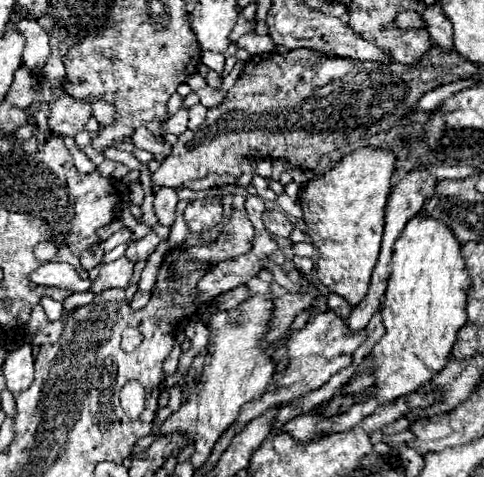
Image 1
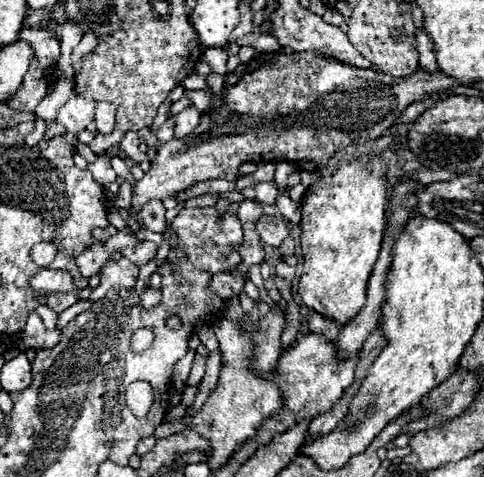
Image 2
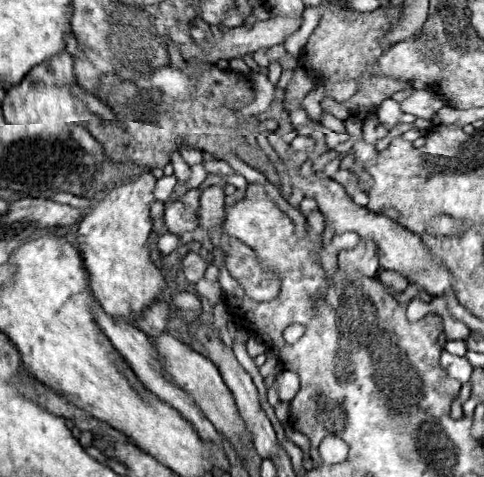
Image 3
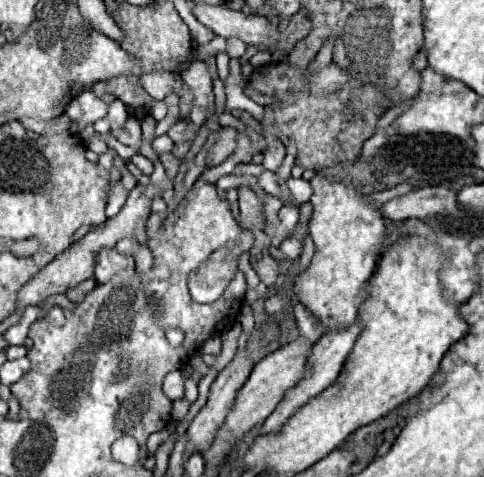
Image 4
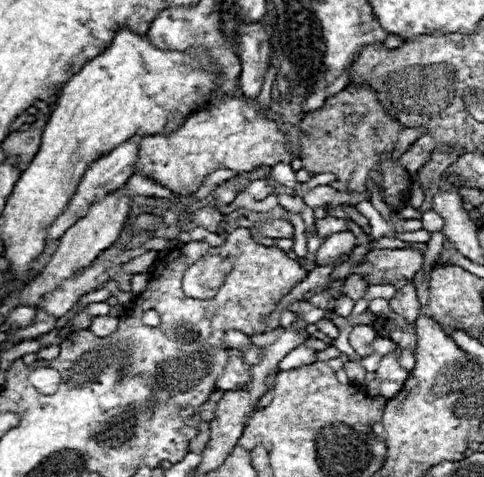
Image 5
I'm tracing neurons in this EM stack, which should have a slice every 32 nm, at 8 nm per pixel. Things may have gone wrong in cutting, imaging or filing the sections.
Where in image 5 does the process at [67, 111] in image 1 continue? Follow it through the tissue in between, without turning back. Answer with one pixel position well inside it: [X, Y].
[389, 367]

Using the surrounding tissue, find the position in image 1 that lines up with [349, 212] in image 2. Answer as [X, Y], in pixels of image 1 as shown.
[349, 210]

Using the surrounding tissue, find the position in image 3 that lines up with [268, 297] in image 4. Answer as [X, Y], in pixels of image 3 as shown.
[195, 295]

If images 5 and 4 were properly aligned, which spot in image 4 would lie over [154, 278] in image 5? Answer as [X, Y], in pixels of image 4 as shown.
[214, 330]

